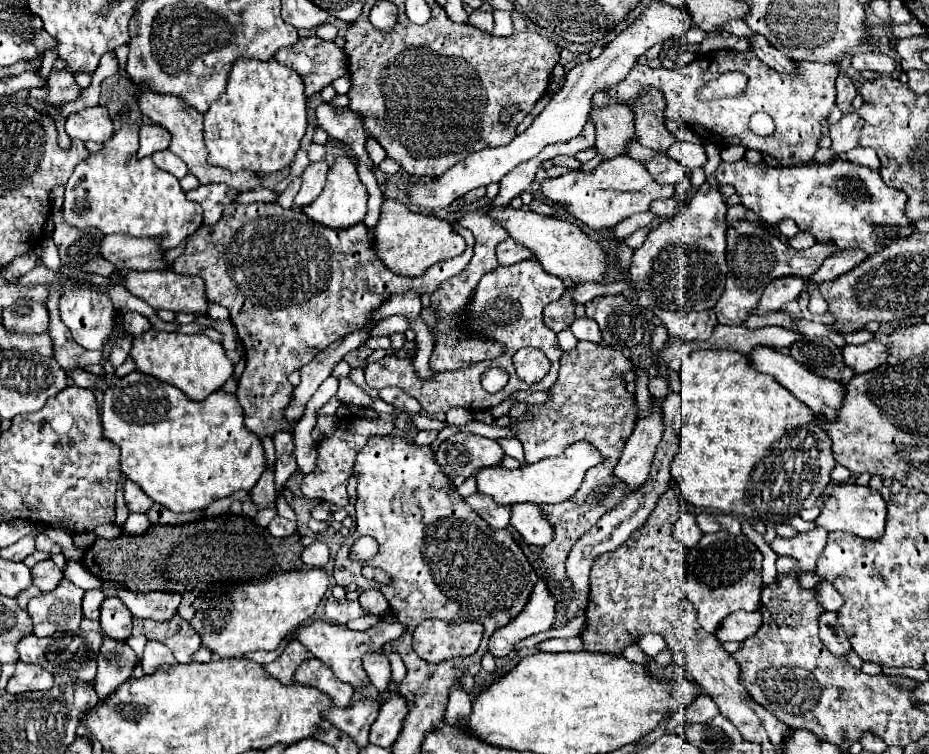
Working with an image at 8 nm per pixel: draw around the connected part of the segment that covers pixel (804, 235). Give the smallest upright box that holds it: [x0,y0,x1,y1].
[789,230,817,250]

